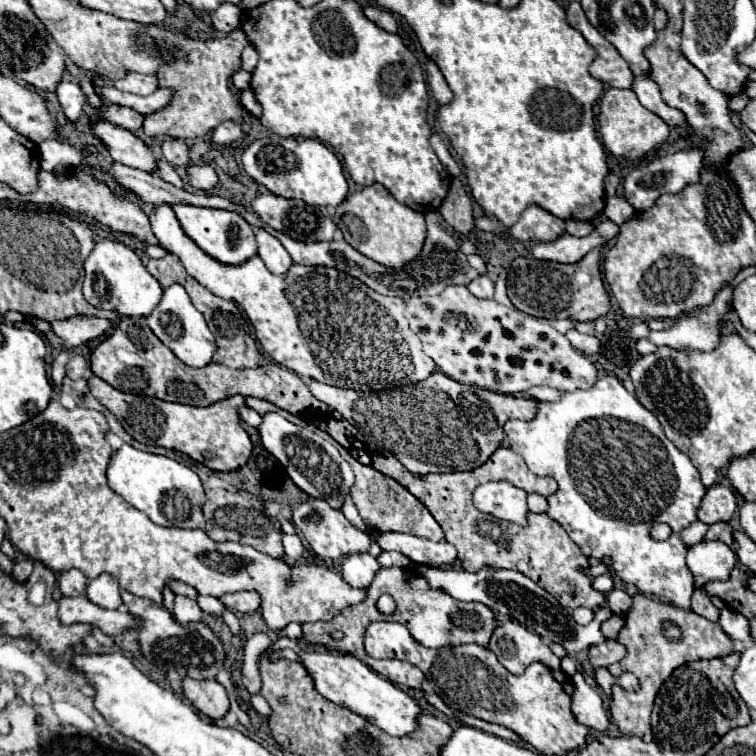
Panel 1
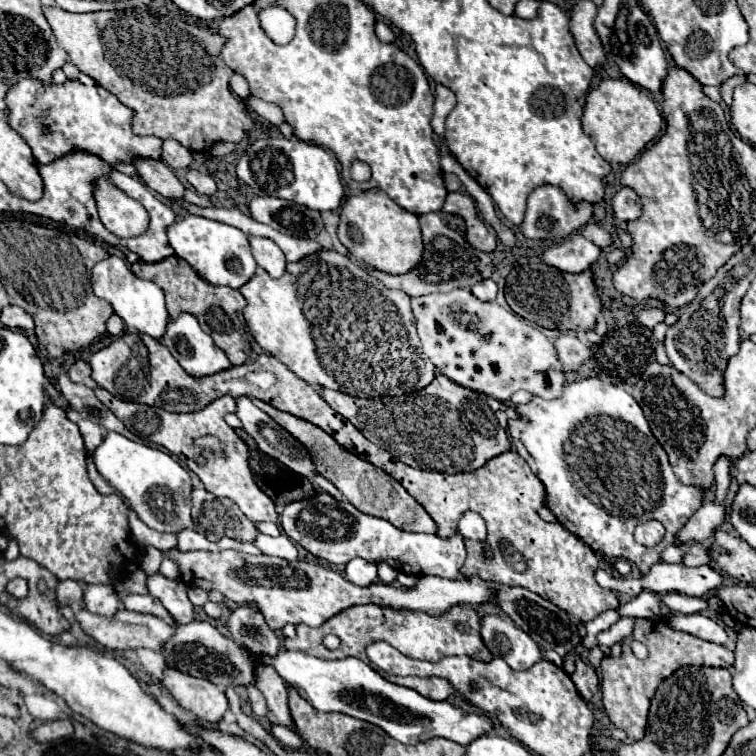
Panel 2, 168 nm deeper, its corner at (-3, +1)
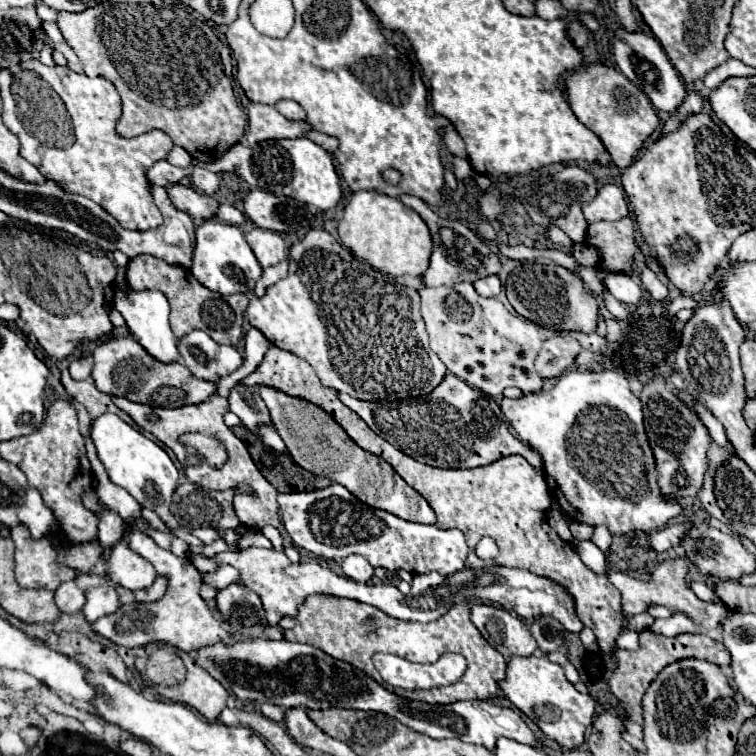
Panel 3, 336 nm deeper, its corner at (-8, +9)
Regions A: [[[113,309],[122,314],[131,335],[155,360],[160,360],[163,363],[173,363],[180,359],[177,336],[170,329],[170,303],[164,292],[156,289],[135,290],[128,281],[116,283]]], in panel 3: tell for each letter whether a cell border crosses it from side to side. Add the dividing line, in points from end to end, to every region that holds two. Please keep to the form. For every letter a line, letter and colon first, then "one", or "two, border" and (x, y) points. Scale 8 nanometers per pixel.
A: one

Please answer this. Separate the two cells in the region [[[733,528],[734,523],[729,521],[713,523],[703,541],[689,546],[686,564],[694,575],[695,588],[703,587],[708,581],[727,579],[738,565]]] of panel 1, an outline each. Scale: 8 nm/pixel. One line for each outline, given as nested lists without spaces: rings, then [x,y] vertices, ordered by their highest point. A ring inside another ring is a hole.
[[[718,521],[718,523],[713,523],[713,525],[709,525],[704,540],[720,540],[726,543],[726,545],[734,547],[733,528],[734,523],[729,521]]]
[[[703,540],[691,545],[686,557],[686,564],[694,575],[695,588],[703,587],[708,581],[727,579],[738,562],[734,547],[720,540]]]

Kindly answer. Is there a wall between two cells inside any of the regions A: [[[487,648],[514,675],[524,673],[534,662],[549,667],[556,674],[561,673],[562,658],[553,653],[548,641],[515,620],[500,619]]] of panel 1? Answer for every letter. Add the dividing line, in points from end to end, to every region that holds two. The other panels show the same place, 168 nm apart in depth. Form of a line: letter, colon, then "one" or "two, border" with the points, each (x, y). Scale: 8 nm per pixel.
A: one

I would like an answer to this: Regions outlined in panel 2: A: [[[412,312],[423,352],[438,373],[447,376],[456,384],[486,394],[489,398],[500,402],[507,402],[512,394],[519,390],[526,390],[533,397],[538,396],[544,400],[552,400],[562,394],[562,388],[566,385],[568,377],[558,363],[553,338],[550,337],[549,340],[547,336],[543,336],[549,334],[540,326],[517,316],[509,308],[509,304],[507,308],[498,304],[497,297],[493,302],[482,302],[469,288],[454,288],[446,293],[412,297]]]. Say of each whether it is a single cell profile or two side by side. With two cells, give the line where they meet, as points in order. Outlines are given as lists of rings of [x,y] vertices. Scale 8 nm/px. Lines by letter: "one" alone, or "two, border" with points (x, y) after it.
A: one

